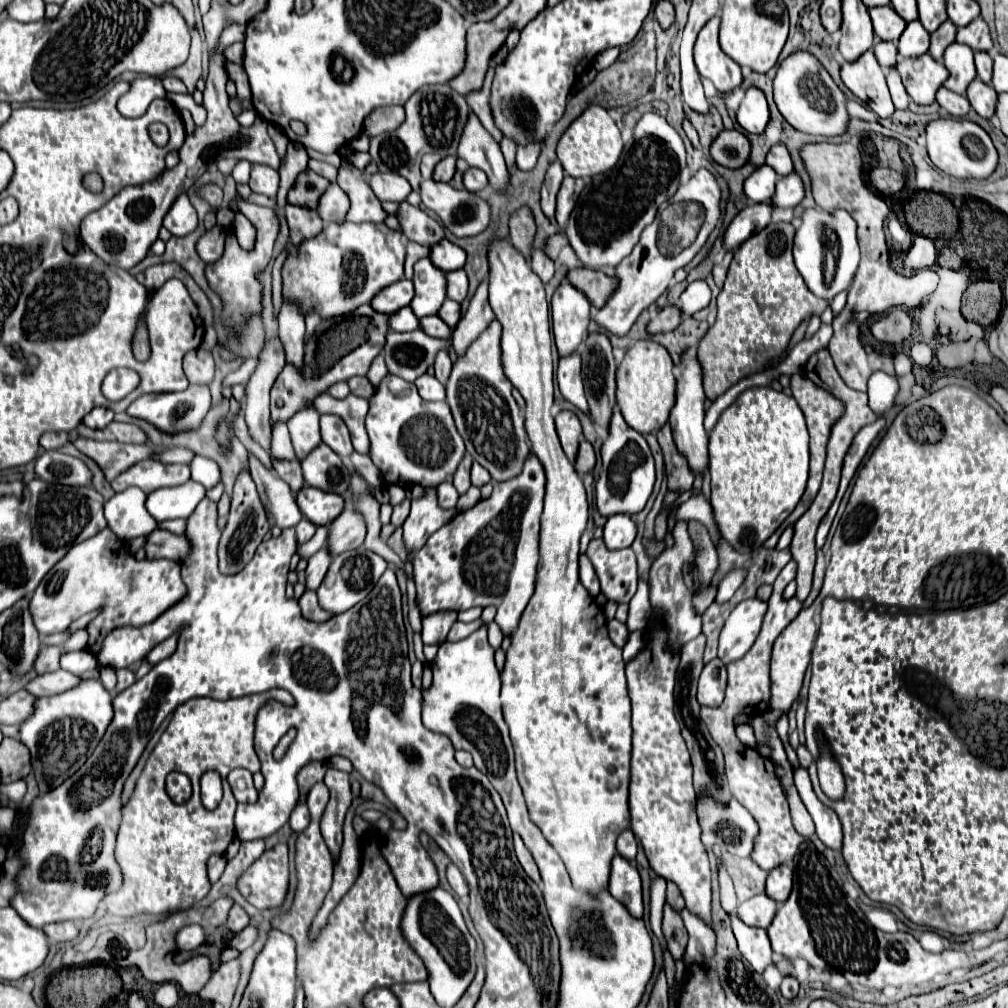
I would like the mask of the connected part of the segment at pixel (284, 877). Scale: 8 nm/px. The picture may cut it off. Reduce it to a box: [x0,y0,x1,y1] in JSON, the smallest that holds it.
[236,844,288,908]

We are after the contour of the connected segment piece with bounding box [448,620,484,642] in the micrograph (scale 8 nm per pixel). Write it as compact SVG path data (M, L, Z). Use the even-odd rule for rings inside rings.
M474 620L474 622L470 622L470 624L456 622L456 624L450 628L448 640L450 640L450 642L456 642L456 640L460 640L460 638L466 638L466 636L470 636L472 632L476 632L476 630L478 630L482 624L484 624L482 620Z

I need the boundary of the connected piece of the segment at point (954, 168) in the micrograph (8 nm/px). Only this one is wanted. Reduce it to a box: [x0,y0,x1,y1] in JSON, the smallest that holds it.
[926,118,998,180]

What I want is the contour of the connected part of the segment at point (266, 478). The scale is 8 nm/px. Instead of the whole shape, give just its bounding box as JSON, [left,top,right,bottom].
[248,452,302,528]

